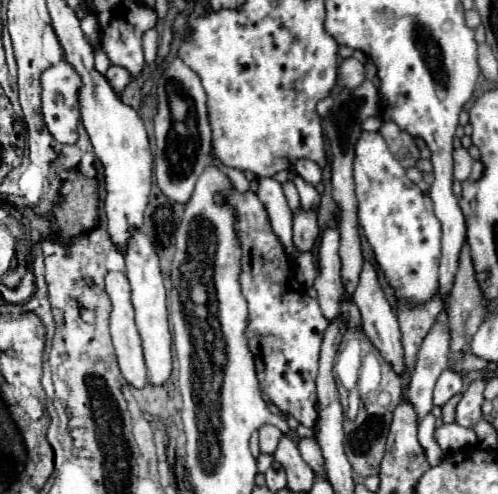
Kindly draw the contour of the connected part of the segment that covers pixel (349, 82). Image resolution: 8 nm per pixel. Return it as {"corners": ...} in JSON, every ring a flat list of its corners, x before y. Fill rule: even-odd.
{"corners":[[348,57,348,59,342,61,342,65,340,65,340,81,346,87,350,87,350,89,358,87,364,81,364,75,366,75,364,65,360,61,356,61,354,57]]}

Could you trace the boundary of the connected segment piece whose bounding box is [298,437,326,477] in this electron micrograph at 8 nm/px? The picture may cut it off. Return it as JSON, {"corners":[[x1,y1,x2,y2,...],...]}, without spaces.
{"corners":[[312,437,312,439,300,439,298,449,302,453,302,459,314,469,314,473,318,473,318,477,326,477,326,473,322,469,322,451,318,449,316,437]]}

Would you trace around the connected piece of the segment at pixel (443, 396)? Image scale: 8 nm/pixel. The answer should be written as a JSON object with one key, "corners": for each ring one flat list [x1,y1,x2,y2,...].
{"corners":[[446,369,438,377,438,383,436,383,436,389,434,389,434,405,440,405,442,407,450,397,454,397,456,393,460,393,462,389,464,389,462,375,458,371]]}

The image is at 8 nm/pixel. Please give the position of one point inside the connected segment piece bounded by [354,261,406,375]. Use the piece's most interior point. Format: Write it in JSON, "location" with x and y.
{"location":[379,322]}

